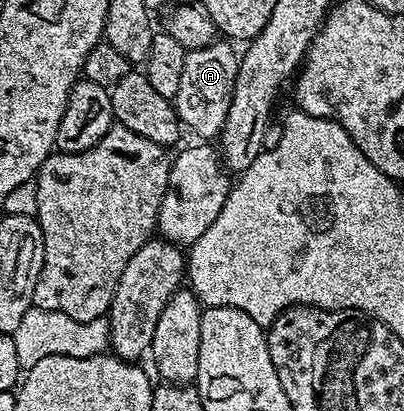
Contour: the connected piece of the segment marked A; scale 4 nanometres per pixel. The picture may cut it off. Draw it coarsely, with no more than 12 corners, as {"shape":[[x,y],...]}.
{"shape":[[226,39],[188,52],[180,125],[218,137],[240,57]]}

